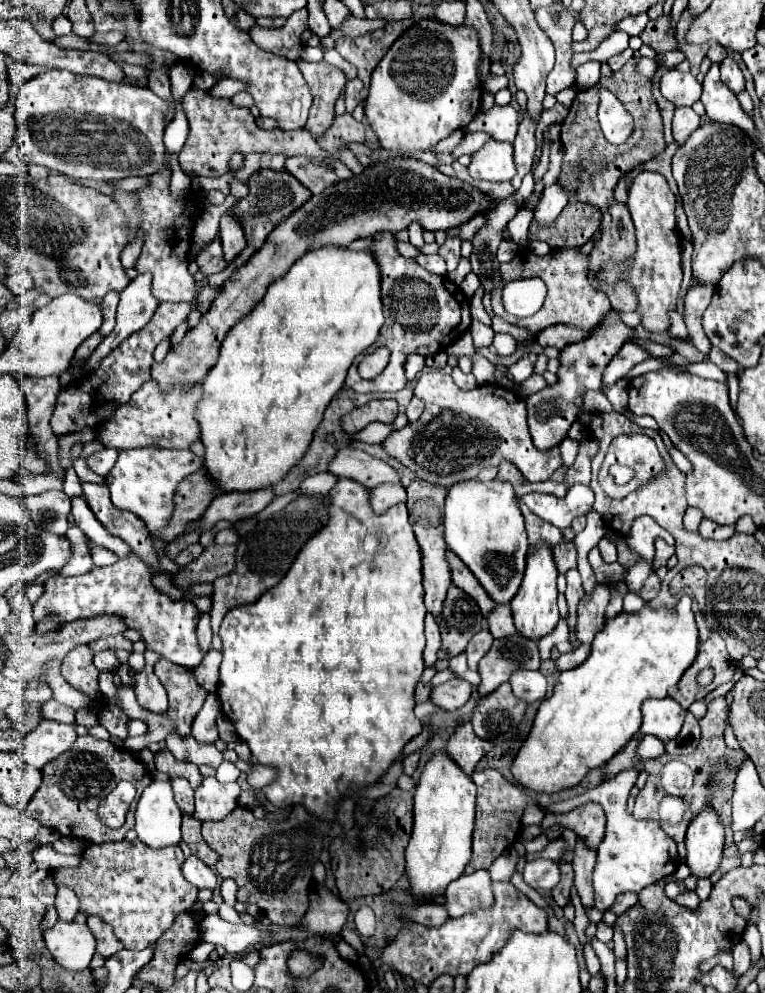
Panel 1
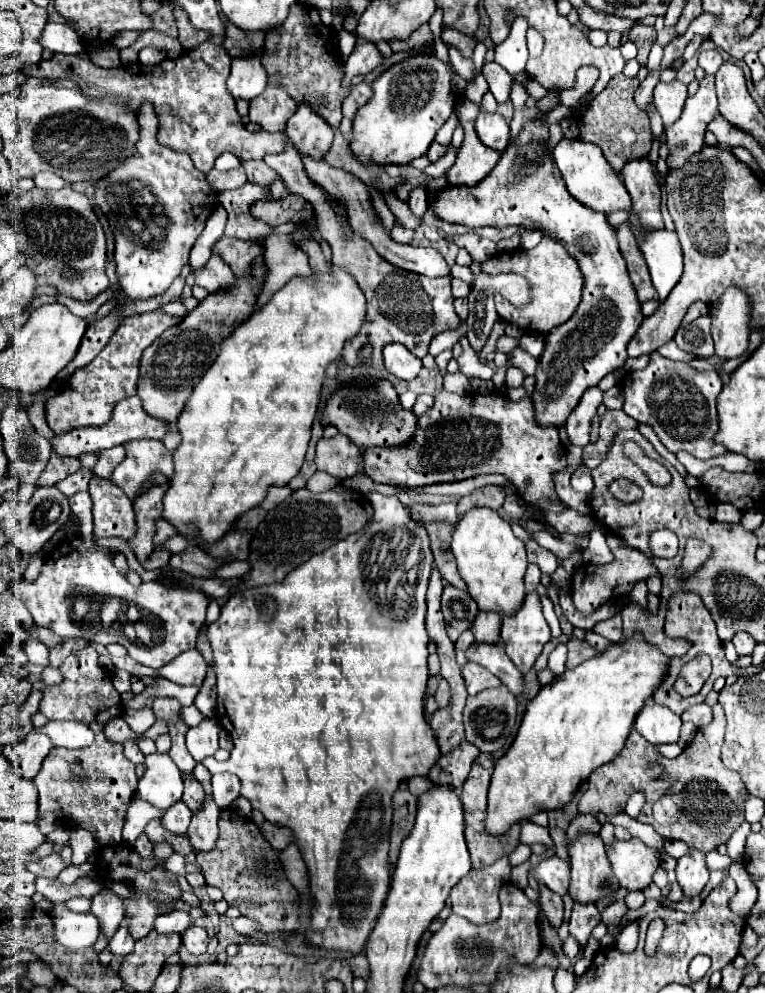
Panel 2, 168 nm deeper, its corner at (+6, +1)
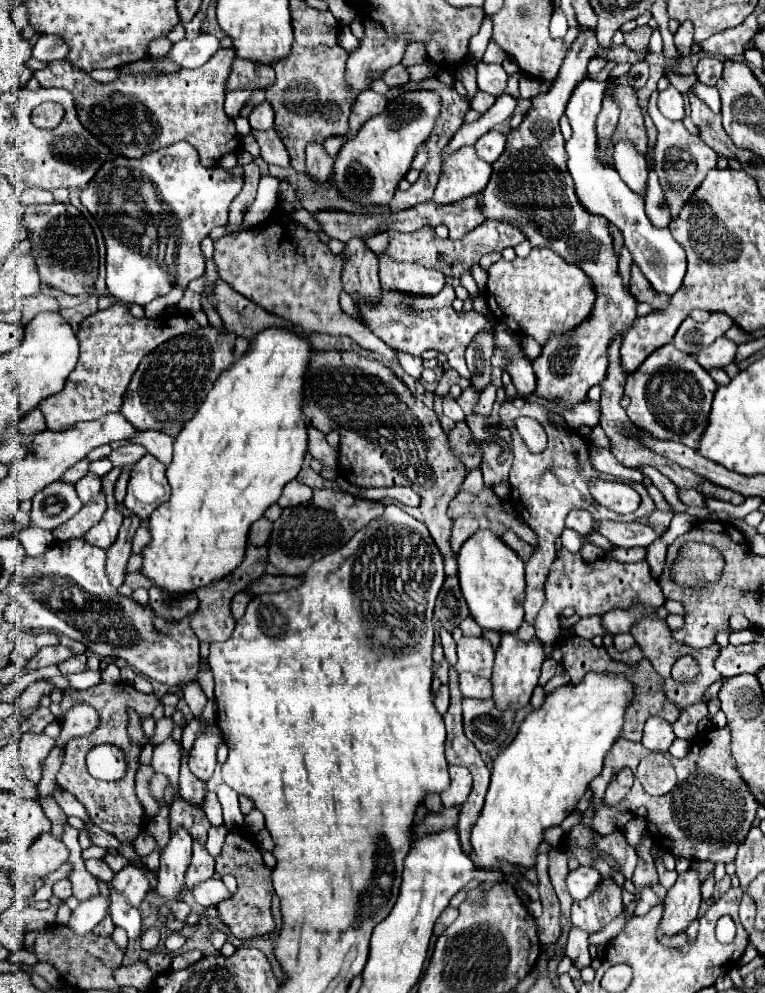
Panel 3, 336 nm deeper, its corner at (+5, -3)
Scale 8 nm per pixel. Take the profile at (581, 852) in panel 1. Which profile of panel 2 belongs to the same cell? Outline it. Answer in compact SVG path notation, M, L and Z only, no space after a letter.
M575 904L569 920L569 934L579 942L581 948L587 946L591 930L601 922L601 914L595 904Z

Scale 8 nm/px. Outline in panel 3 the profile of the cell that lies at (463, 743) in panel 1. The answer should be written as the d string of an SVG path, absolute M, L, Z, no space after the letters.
M450 766L450 788L440 794L444 806L460 806L472 790L472 774L466 766Z

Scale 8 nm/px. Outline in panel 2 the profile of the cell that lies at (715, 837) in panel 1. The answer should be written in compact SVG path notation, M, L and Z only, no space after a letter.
M691 848L689 854L685 854L683 858L677 860L675 872L677 872L677 884L683 890L683 896L687 896L687 898L699 896L703 886L709 880L709 870L705 866L705 854Z

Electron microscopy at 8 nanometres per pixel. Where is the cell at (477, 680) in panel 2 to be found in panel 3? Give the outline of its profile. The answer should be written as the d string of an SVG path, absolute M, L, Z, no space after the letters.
M460 674L460 690L464 698L492 698L492 682L474 674Z

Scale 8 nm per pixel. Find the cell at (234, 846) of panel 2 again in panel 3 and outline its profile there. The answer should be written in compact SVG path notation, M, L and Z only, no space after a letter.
M228 832L222 852L216 858L216 872L218 874L232 874L238 880L236 894L216 906L216 910L220 912L220 920L240 940L268 936L274 930L274 916L272 916L274 888L272 888L272 880L270 880L272 870L268 870L264 866L258 842L244 838L244 834L240 834L240 832Z

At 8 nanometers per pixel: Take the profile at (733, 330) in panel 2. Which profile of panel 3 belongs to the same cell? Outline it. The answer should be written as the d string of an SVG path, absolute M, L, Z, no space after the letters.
M720 336L718 340L714 340L714 344L710 348L706 348L698 354L698 364L706 370L732 364L736 358L736 348L738 348L738 344L734 344L726 336Z

